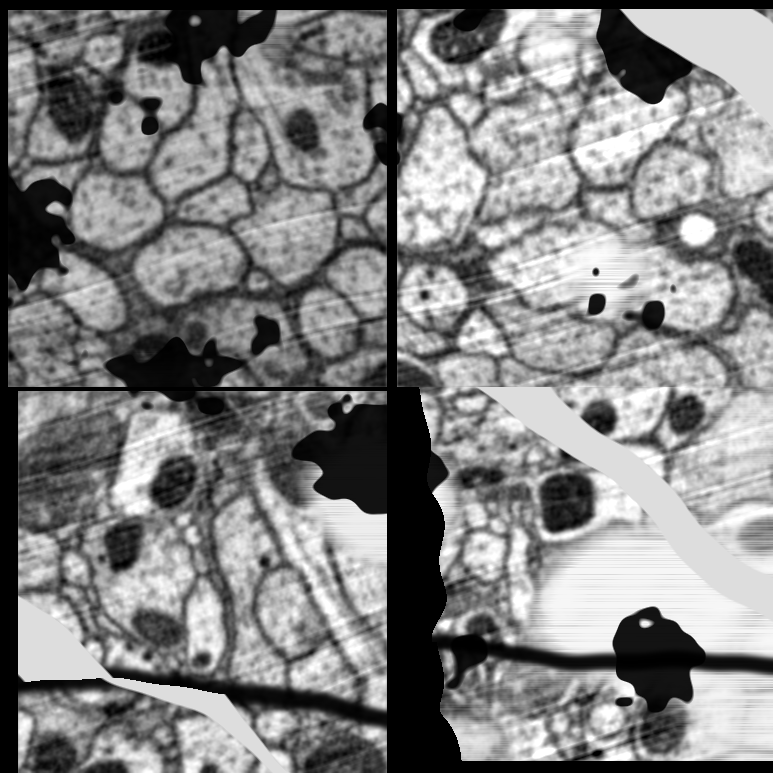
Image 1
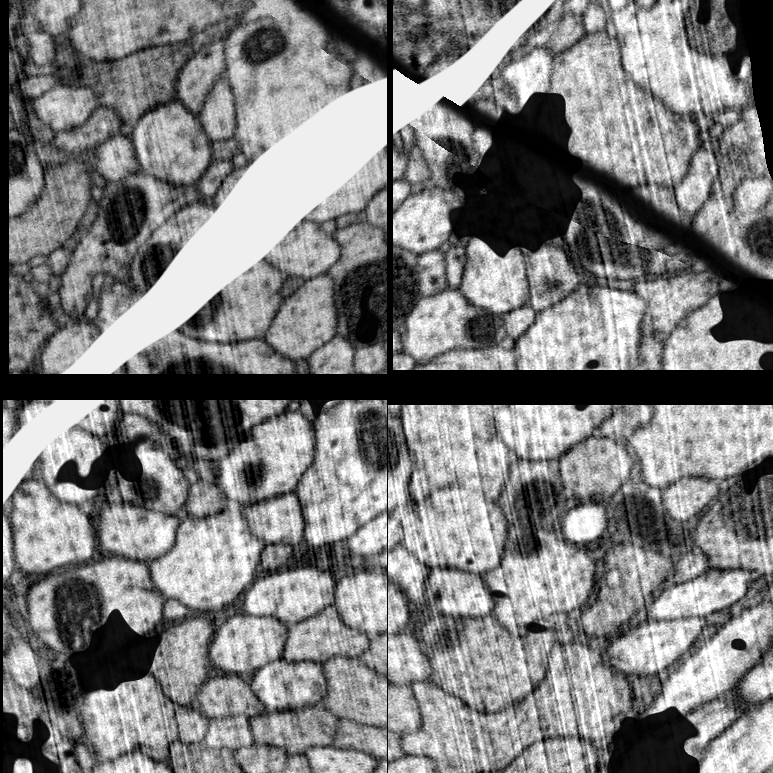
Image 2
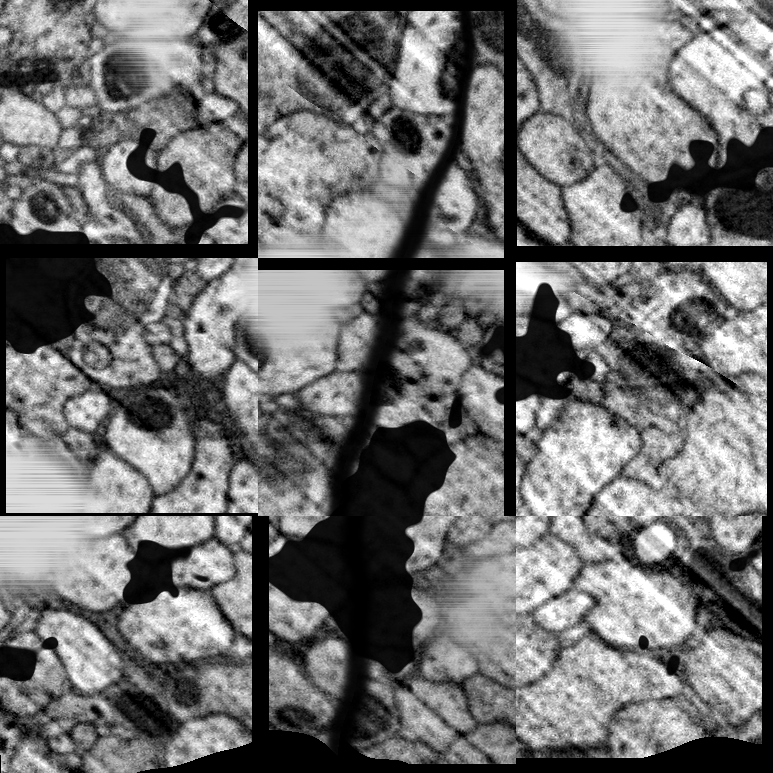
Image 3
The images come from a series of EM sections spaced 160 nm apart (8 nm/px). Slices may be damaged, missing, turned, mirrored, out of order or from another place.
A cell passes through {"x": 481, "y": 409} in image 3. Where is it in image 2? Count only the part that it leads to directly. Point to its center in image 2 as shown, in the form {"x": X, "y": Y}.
{"x": 438, "y": 324}

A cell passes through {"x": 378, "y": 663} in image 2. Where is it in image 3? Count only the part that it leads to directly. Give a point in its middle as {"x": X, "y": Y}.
{"x": 434, "y": 713}

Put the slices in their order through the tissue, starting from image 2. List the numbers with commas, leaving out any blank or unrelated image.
2, 1, 3

